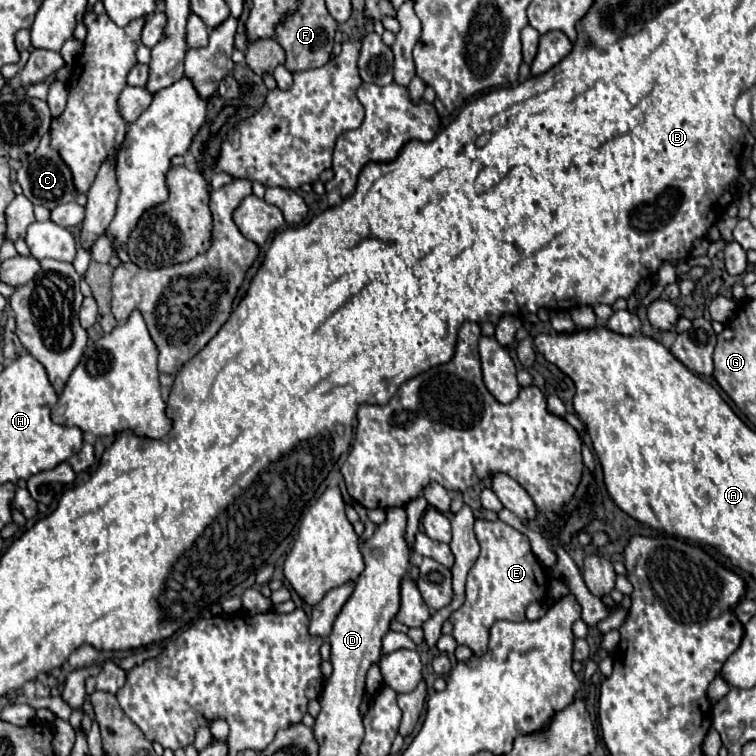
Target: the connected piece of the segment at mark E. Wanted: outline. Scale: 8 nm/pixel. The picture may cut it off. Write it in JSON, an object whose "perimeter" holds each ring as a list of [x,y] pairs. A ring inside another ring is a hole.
{"perimeter":[[[476,519],[474,533],[480,543],[480,555],[468,573],[466,601],[458,611],[450,615],[450,623],[454,625],[452,637],[456,639],[456,643],[470,647],[476,657],[482,657],[486,653],[488,629],[492,627],[492,623],[498,619],[524,621],[526,605],[532,601],[542,601],[546,597],[548,583],[526,535],[518,533],[498,519]]]}

